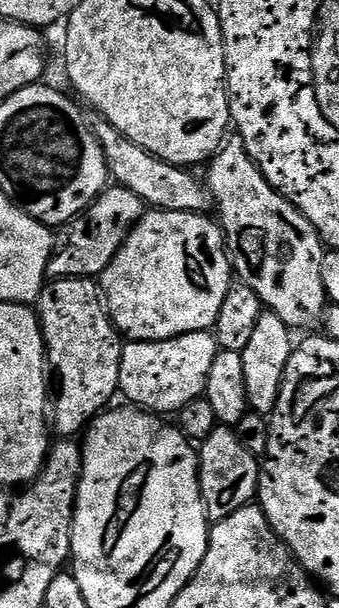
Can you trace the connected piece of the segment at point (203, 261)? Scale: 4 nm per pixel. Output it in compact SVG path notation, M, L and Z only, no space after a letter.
M165 209L145 212L144 218L130 231L130 235L118 251L118 255L114 255L110 267L106 267L106 271L102 274L102 292L108 307L108 314L112 316L112 322L128 341L165 341L187 333L203 333L215 326L218 311L222 311L222 299L226 299L228 290L234 284L234 270L228 256L224 230L213 218L212 221L210 218L211 216L202 213L183 213L182 211L166 211Z

